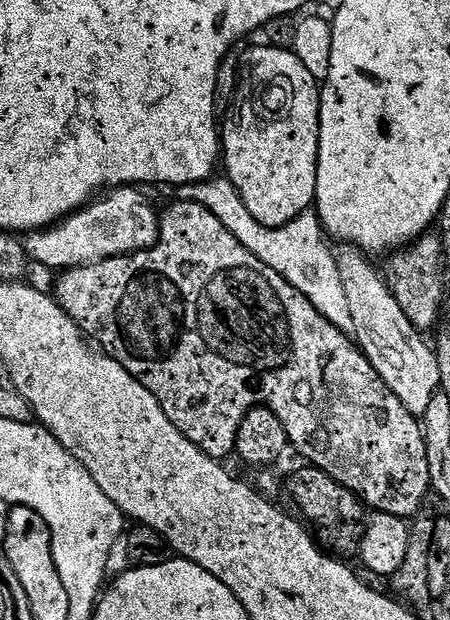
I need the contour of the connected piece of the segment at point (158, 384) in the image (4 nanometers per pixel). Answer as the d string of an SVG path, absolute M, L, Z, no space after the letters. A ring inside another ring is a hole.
M180 200L179 205L175 205L166 214L165 212L161 217L161 224L159 226L159 241L151 249L142 249L139 253L132 253L130 257L110 257L109 259L97 263L96 265L85 265L77 269L66 270L62 274L63 277L59 281L59 293L57 292L57 300L59 306L70 315L79 328L83 330L88 338L93 339L94 344L98 346L102 352L106 353L108 357L113 358L117 363L121 363L121 367L125 367L125 371L129 371L129 375L133 375L133 379L137 379L137 383L141 383L141 387L145 387L149 392L157 398L161 403L161 407L165 411L165 415L169 415L169 419L173 423L173 427L177 427L182 431L193 444L200 449L205 455L216 459L224 459L223 457L232 456L235 453L235 440L239 434L239 425L242 424L247 413L250 409L262 407L273 411L273 415L277 415L277 419L281 419L281 423L285 423L285 431L289 435L291 445L304 457L308 466L325 471L325 475L329 475L337 483L341 483L349 491L353 491L355 496L360 498L368 510L377 513L388 513L389 515L397 515L404 519L411 519L420 512L419 509L427 501L427 493L432 492L431 476L429 475L429 455L427 454L427 441L423 437L423 426L420 418L410 413L401 400L386 386L382 381L381 375L374 370L370 365L369 359L362 352L359 346L348 334L342 333L337 327L333 327L333 323L329 323L329 319L325 319L325 315L321 315L321 311L317 311L317 307L313 307L313 303L309 303L309 299L305 299L305 295L301 295L301 291L297 291L297 287L293 287L293 283L289 283L281 275L277 275L277 271L273 271L273 267L265 267L265 263L261 263L261 259L257 259L257 255L253 255L240 243L237 238L229 231L229 227L225 227L225 223L221 223L221 219L217 219L217 215L213 215L213 211L209 211L205 207L201 207L192 201Z

